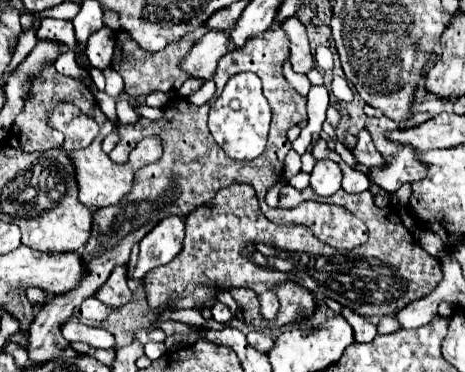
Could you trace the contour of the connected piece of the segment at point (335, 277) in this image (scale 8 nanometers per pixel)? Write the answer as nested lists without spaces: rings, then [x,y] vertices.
[[[231,184],[219,190],[209,204],[197,206],[197,210],[187,214],[183,250],[169,264],[153,268],[145,276],[149,306],[153,310],[167,306],[177,310],[195,306],[211,308],[219,286],[247,286],[259,294],[261,314],[275,318],[279,300],[271,288],[283,282],[297,282],[315,296],[331,298],[361,316],[385,316],[435,290],[443,276],[441,264],[411,238],[393,210],[377,208],[371,192],[347,194],[339,190],[331,196],[331,204],[347,208],[365,222],[369,240],[363,246],[353,252],[335,250],[319,242],[303,226],[287,228],[269,222],[261,214],[257,196],[249,184]]]

